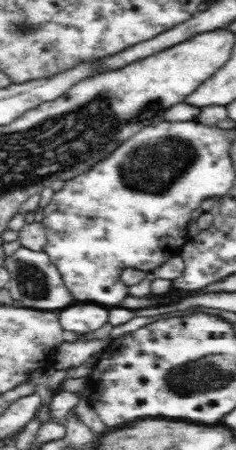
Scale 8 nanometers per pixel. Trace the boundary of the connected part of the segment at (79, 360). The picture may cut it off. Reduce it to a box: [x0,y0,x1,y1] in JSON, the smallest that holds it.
[51,341,107,371]

